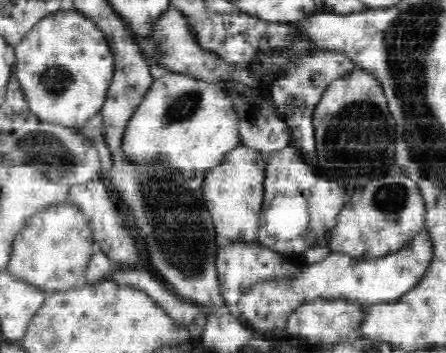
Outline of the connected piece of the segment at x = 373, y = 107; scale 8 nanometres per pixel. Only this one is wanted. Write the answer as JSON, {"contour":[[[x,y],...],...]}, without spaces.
{"contour":[[[354,69],[332,81],[315,105],[313,126],[318,157],[316,172],[348,189],[348,197],[369,181],[381,180],[396,165],[396,122],[388,109],[380,81],[368,70]]]}

